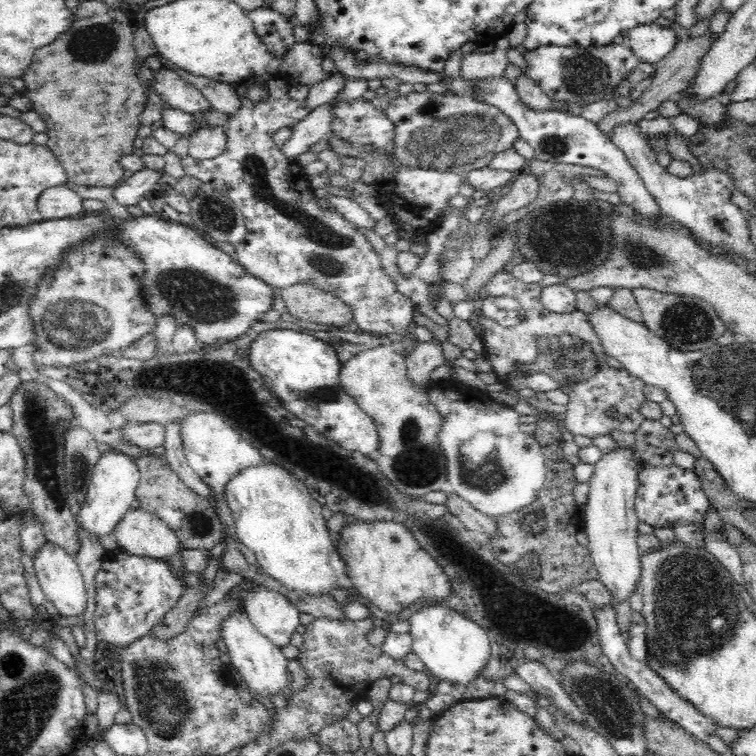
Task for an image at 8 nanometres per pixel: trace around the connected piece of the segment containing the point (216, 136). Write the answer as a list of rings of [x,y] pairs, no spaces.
[[[225,127],[198,129],[190,139],[189,156],[198,160],[212,160],[226,152]]]

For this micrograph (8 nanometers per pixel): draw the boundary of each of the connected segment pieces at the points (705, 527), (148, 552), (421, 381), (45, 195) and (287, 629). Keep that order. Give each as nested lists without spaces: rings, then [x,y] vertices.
[[[710,503],[704,522],[700,525],[704,533],[705,547],[729,570],[734,582],[740,588],[746,589],[741,558],[736,547],[726,540],[723,532],[724,523],[726,522],[723,522],[723,518]]]
[[[141,507],[130,508],[122,516],[114,536],[124,552],[163,561],[182,547],[174,530]]]
[[[439,340],[419,342],[412,352],[405,357],[407,375],[412,385],[430,387],[430,373],[438,366],[448,362],[442,353]]]
[[[63,185],[44,190],[38,198],[38,209],[44,220],[60,220],[82,213],[82,201],[72,188]]]
[[[256,584],[250,592],[240,590],[238,595],[245,599],[250,623],[262,637],[280,650],[291,644],[292,634],[301,624],[301,613],[288,598]]]

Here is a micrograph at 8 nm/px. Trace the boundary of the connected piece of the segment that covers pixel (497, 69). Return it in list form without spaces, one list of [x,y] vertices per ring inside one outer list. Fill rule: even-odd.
[[[504,39],[497,43],[493,52],[479,52],[466,54],[463,56],[460,68],[460,77],[475,81],[488,77],[504,77],[505,68],[509,63],[508,52],[509,43]]]

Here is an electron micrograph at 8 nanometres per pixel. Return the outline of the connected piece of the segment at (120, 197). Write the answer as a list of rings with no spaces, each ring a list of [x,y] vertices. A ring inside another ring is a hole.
[[[144,168],[136,172],[131,178],[123,179],[123,181],[113,190],[113,197],[118,204],[122,206],[134,206],[138,204],[140,198],[148,196],[150,188],[158,181],[164,174],[158,171],[149,170]]]

